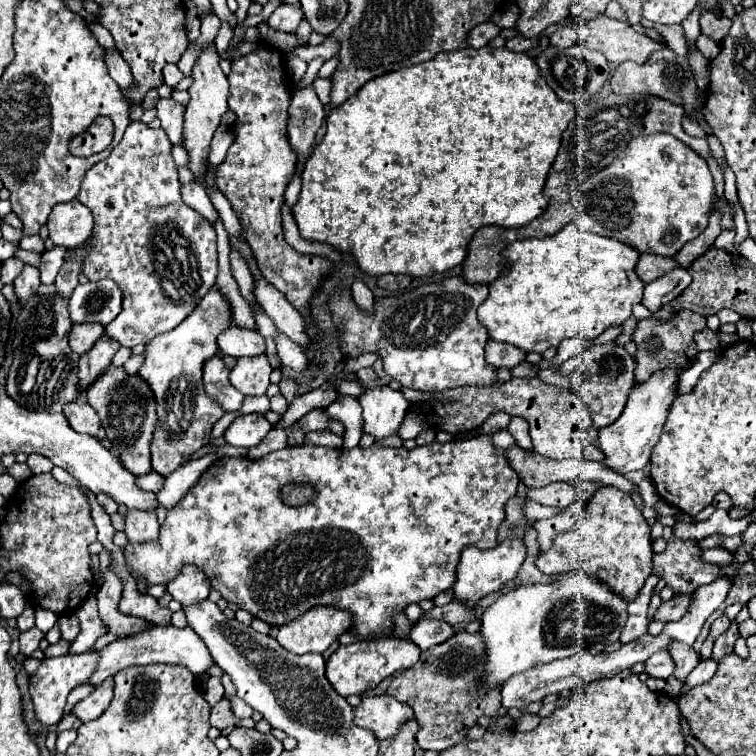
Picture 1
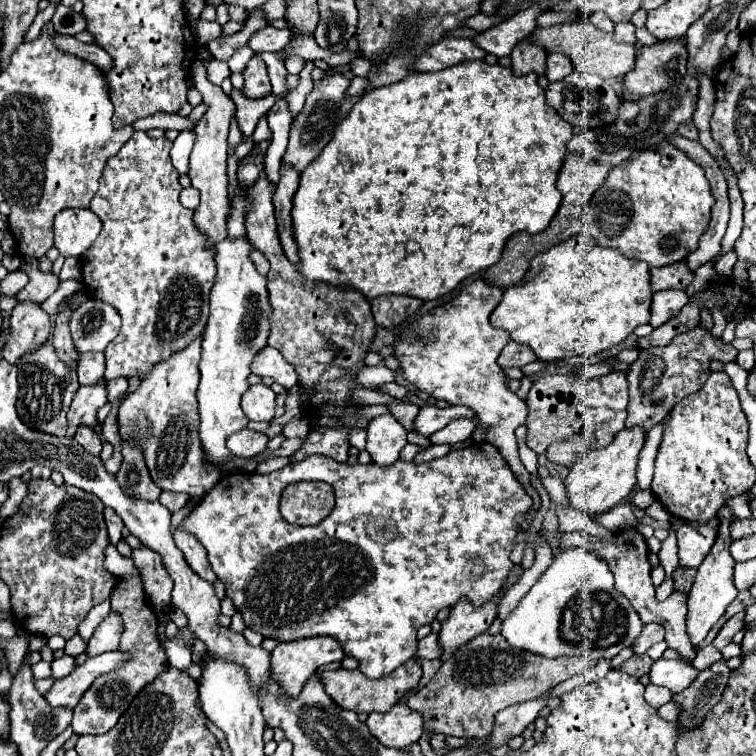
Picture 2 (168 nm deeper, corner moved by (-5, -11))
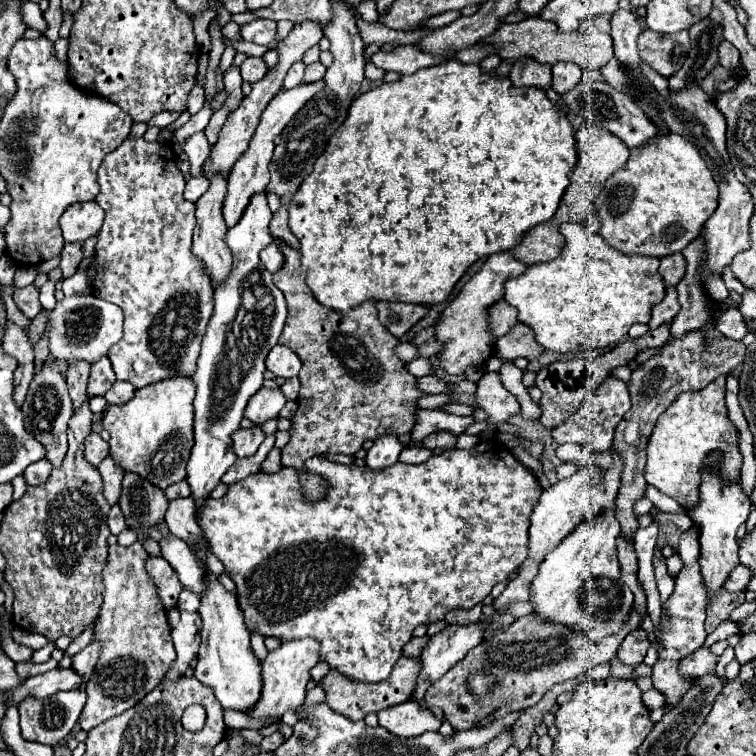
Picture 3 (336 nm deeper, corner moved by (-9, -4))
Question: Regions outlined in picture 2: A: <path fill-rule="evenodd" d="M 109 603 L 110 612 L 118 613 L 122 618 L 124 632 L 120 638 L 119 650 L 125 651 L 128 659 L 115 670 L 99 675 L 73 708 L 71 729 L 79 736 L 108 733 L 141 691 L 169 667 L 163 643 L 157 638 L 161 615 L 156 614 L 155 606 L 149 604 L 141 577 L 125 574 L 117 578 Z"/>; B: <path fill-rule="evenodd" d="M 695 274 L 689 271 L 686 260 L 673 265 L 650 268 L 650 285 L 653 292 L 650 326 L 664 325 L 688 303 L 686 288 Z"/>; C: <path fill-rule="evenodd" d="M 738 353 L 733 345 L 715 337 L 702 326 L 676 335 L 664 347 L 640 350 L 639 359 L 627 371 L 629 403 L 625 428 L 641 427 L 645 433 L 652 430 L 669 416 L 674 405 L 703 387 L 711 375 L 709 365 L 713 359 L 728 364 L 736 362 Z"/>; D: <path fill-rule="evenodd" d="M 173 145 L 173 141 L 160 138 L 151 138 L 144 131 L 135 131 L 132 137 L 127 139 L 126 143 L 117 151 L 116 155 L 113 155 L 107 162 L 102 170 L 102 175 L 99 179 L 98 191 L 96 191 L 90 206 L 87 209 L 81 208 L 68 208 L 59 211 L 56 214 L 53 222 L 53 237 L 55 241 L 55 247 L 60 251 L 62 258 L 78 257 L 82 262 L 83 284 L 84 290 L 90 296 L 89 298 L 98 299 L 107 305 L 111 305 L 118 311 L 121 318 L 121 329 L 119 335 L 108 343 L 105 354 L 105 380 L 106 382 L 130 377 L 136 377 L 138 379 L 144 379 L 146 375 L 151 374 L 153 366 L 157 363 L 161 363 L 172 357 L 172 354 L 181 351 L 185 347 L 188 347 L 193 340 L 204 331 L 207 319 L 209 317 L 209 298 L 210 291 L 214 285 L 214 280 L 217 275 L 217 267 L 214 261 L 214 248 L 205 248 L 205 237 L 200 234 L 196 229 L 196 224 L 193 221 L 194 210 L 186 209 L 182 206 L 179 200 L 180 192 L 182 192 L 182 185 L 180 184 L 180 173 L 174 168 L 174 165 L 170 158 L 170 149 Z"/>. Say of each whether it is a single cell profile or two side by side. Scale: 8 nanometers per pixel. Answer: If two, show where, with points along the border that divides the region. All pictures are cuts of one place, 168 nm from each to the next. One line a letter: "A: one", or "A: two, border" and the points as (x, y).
A: one
B: two, border (684, 290), (665, 289), (653, 292)
C: one
D: two, border (89, 207), (99, 219), (101, 228), (95, 239), (78, 257)

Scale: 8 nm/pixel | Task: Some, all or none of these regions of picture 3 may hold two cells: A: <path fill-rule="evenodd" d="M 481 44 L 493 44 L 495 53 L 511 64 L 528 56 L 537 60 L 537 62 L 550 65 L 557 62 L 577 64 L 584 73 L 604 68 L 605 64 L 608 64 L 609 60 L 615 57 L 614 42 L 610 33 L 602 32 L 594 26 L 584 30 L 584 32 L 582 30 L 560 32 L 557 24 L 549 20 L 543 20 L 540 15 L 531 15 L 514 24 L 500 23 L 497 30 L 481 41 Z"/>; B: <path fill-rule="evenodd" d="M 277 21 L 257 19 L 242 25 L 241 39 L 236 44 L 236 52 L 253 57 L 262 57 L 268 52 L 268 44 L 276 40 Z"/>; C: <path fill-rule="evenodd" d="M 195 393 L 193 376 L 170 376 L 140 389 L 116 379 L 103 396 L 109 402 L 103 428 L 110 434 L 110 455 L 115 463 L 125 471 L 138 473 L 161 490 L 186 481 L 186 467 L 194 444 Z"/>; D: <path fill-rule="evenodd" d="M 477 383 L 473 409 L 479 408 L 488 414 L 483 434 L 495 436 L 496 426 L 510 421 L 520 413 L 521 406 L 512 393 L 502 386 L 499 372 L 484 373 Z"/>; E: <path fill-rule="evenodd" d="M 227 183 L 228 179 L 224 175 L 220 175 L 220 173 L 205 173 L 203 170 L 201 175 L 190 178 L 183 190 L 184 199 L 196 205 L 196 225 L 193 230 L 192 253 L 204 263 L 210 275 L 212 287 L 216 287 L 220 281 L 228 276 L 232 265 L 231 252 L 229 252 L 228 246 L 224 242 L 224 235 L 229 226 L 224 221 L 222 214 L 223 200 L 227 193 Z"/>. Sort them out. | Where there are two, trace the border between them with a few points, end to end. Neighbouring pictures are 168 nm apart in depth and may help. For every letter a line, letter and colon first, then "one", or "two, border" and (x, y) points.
A: one
B: two, border (241, 39), (259, 44), (262, 43), (267, 46)
C: two, border (136, 389), (125, 404), (109, 405)
D: one
E: two, border (200, 175), (208, 182), (208, 186), (195, 203)

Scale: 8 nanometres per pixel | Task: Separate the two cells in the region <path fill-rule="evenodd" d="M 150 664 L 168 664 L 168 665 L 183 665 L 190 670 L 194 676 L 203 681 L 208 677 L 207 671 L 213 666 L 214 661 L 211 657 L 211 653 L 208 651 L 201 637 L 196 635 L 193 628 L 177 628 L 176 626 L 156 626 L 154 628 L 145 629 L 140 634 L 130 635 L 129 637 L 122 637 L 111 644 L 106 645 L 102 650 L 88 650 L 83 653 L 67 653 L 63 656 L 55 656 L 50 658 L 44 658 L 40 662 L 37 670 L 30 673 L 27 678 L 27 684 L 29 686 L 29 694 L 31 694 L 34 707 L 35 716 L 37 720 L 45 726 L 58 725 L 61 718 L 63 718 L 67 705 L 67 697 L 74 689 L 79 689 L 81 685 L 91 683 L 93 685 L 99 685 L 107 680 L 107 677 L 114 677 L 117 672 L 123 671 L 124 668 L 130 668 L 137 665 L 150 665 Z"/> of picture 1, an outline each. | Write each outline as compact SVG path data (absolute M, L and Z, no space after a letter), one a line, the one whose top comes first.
M171 624L166 626L157 625L151 630L145 629L140 634L122 637L122 639L113 641L99 650L99 655L100 659L96 664L95 673L89 680L89 683L93 685L102 684L104 680L107 680L107 677L114 677L117 672L123 671L124 668L150 664L183 665L194 676L203 681L208 677L207 671L214 664L207 646L205 646L201 637L196 635L193 628L177 628Z
M88 650L83 653L67 653L63 656L44 658L37 670L30 673L27 678L29 694L31 694L35 716L45 726L58 725L63 718L67 705L67 697L74 689L88 684L91 676L95 673L95 667L99 662L100 655L97 650Z

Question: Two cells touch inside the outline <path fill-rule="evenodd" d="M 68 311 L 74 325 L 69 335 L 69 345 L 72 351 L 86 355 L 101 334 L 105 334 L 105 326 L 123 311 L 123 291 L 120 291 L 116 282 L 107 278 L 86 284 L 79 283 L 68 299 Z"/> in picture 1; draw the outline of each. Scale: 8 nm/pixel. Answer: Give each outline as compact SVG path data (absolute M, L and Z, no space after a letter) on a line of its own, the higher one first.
M107 278L79 283L68 299L68 311L73 325L100 323L105 327L123 311L123 291Z
M100 323L75 324L69 335L69 345L71 345L72 351L79 355L86 355L101 334L105 334L104 331L105 327Z

